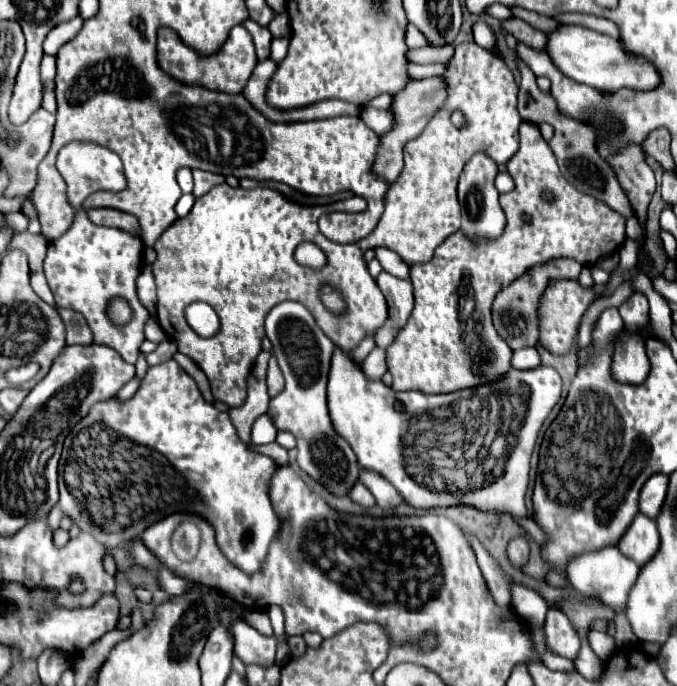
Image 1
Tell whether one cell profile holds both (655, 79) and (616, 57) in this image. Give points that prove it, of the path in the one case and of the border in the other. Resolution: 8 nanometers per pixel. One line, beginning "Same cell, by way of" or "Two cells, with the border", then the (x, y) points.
Same cell, by way of (636, 67)

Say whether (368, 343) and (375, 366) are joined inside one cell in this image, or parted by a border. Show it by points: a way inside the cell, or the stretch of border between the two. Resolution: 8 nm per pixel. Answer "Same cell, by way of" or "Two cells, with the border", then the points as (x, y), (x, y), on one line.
Two cells, with the border (361, 365), (363, 361), (366, 359), (366, 357), (371, 353), (371, 350), (375, 348), (376, 345)

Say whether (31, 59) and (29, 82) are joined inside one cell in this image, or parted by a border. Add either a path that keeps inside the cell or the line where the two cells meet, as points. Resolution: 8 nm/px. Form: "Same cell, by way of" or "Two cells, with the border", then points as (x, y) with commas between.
Same cell, by way of (34, 67)

